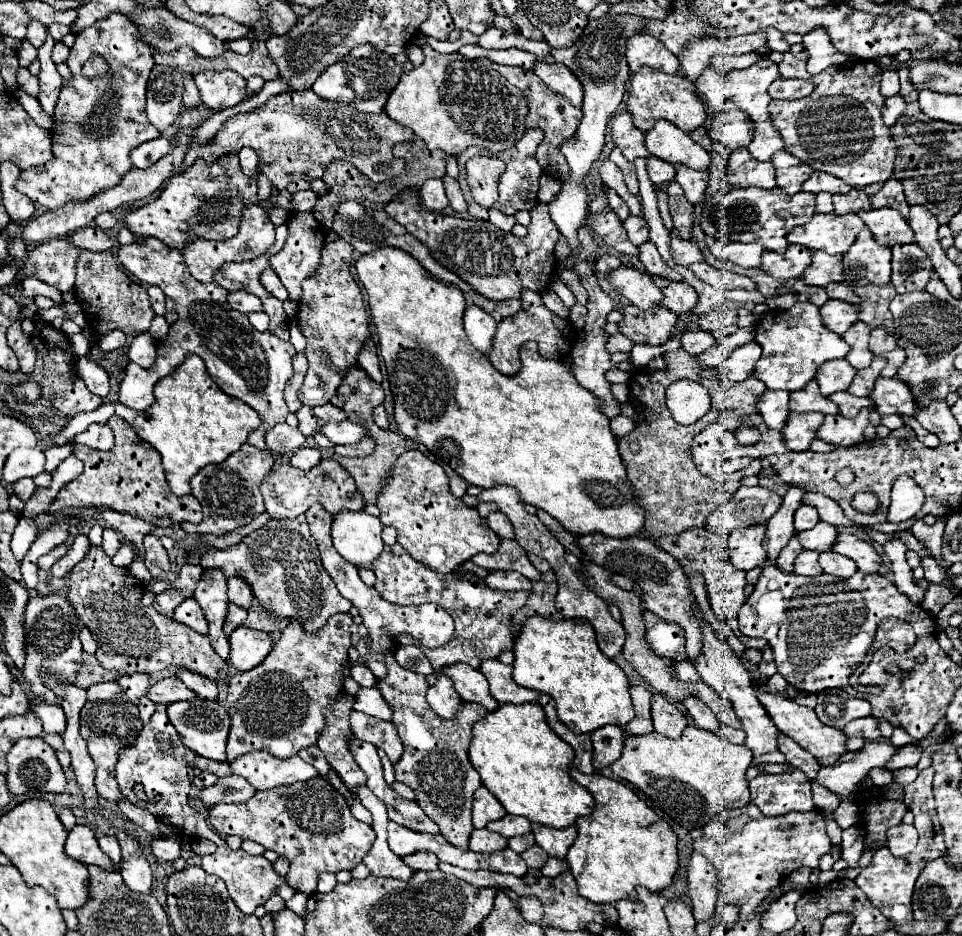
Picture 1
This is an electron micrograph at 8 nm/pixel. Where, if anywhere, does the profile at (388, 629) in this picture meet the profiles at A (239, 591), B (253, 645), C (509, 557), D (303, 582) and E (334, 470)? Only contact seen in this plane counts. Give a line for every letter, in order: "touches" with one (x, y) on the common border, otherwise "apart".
A: apart
B: apart
C: apart
D: touches (322, 563)
E: touches (322, 506)

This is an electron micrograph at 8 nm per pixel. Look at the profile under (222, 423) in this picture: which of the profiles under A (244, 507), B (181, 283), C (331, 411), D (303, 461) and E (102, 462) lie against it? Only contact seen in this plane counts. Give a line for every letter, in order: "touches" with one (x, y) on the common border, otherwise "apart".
A: touches (213, 463)
B: touches (213, 381)
C: apart
D: apart
E: touches (154, 448)

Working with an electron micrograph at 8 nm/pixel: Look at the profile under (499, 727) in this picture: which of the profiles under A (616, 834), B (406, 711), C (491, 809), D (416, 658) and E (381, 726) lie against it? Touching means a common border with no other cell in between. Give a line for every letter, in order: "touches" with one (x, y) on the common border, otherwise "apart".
A: touches (589, 793)
B: touches (469, 748)
C: touches (495, 797)
D: apart
E: apart

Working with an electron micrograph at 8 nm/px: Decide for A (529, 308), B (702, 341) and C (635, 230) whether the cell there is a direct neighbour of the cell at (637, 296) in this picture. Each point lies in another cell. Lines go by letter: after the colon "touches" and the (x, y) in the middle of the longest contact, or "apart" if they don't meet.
A: apart
B: apart
C: apart

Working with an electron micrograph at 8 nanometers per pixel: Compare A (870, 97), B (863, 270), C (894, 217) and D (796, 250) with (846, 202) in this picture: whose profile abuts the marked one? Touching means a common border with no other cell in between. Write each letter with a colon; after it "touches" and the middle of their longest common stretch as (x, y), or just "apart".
A: touches (861, 190)
B: apart
C: touches (864, 210)
D: apart

